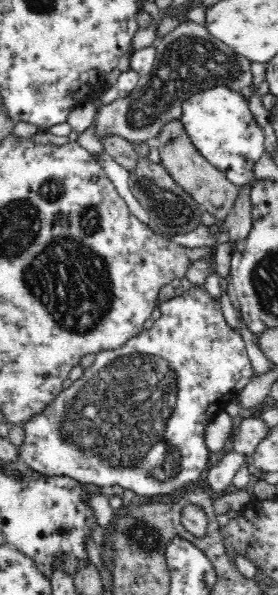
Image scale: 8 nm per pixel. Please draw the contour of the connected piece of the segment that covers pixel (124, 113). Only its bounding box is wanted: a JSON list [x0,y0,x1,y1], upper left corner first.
[97,22,253,143]

